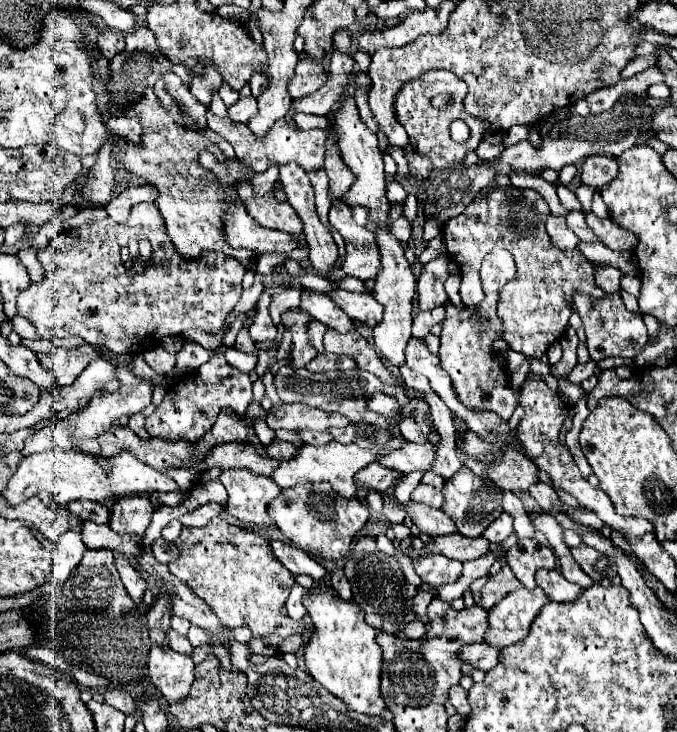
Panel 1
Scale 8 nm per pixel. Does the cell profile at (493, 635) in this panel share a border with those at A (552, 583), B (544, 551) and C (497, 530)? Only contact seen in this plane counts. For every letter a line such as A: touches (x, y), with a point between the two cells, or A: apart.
A: touches (544, 592)
B: touches (528, 588)
C: apart

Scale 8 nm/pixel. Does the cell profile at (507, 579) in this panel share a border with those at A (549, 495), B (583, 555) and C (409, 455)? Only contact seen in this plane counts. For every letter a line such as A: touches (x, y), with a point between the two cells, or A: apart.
A: apart
B: apart
C: apart

